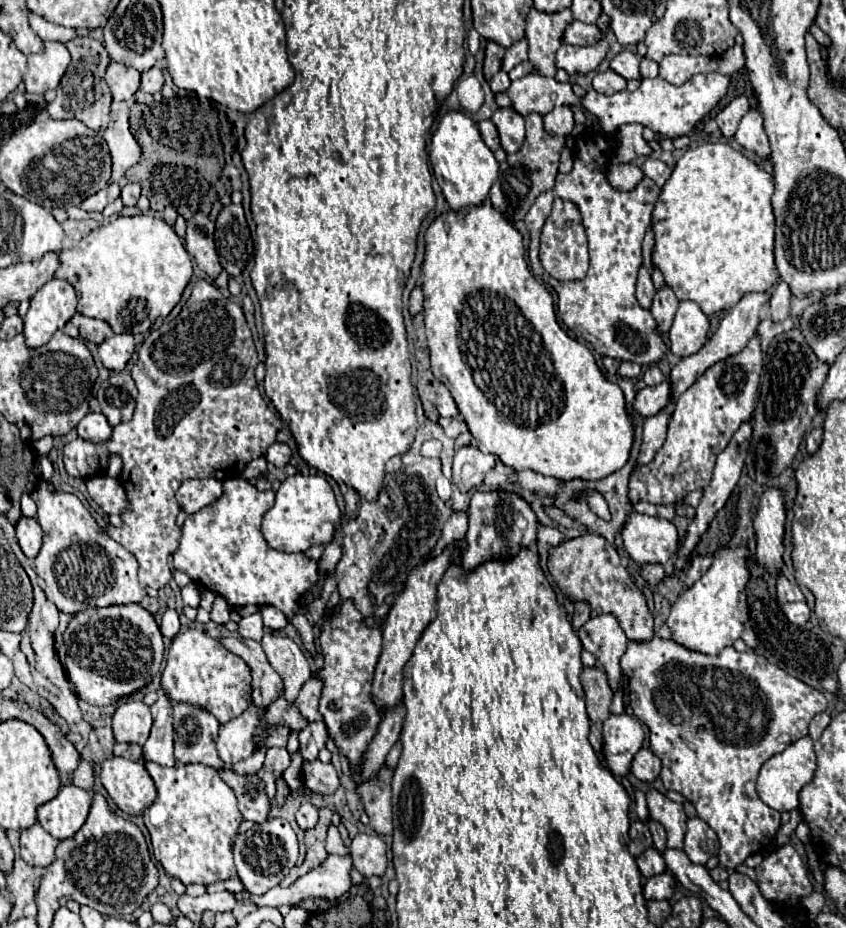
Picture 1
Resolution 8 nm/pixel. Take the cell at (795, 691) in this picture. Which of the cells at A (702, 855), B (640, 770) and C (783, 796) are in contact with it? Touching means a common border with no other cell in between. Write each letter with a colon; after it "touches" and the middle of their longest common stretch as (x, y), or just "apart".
A: touches (714, 832)
B: touches (658, 758)
C: touches (756, 783)

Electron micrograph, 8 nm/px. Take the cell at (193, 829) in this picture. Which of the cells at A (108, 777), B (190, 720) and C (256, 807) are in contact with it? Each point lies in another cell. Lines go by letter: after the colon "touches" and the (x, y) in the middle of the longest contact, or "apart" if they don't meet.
A: touches (154, 786)
B: touches (198, 762)
C: touches (234, 793)

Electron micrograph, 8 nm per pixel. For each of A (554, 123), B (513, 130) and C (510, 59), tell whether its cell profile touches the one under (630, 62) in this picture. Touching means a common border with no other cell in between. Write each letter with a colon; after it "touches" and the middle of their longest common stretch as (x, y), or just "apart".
A: apart
B: apart
C: apart

